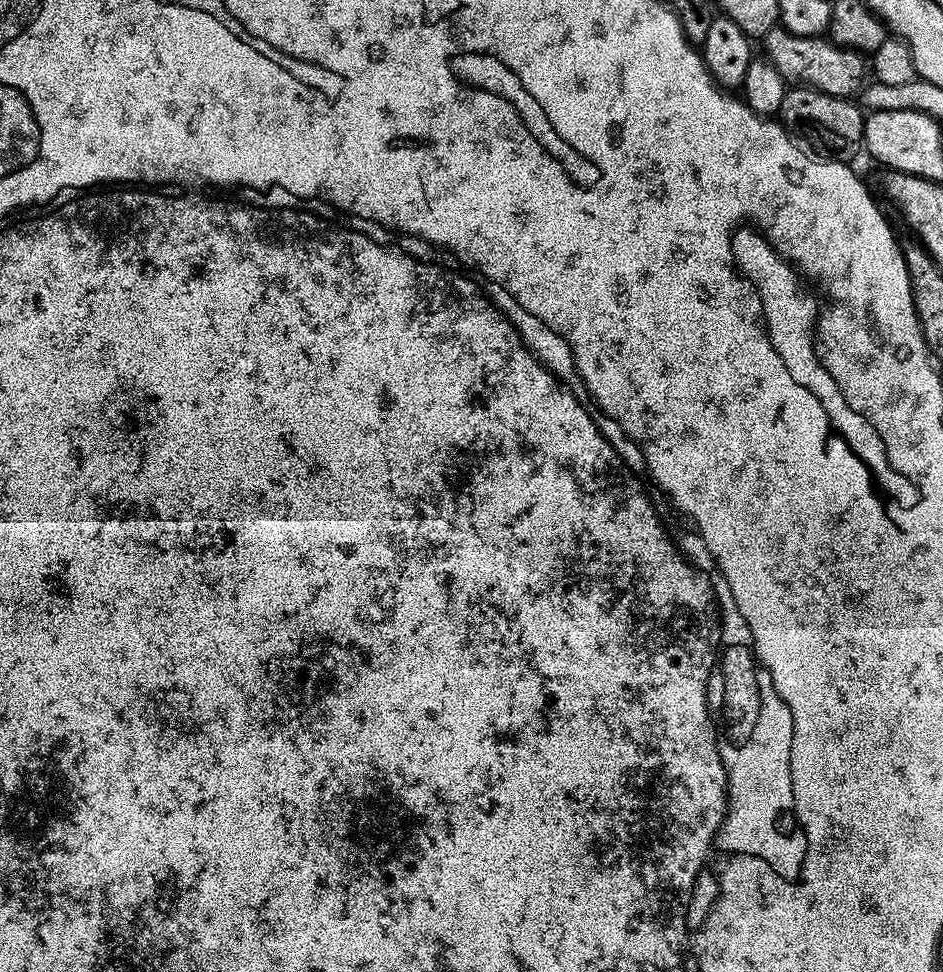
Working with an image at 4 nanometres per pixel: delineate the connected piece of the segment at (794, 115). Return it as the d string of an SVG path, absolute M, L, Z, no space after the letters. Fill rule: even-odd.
M792 86L782 98L778 119L789 133L795 134L805 145L813 144L821 157L852 162L856 155L861 155L864 147L865 118L861 105L852 103L856 102L843 96L822 94L817 88Z

